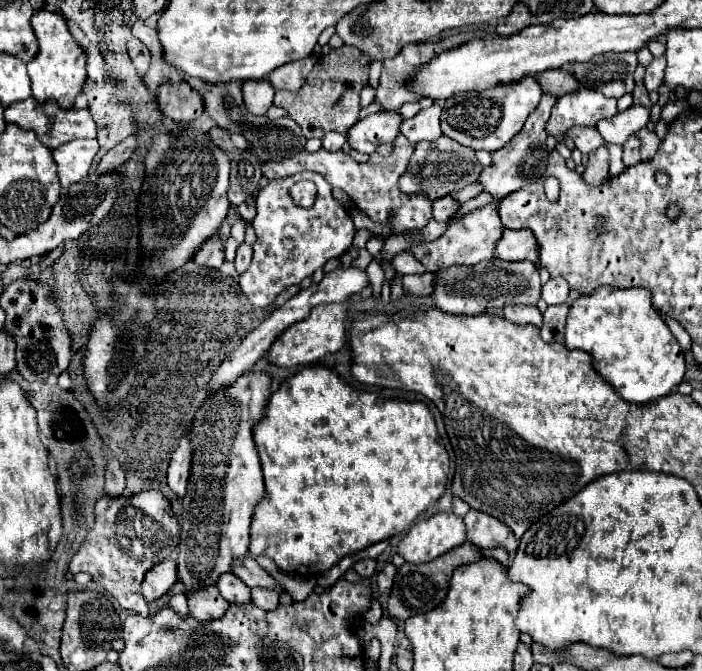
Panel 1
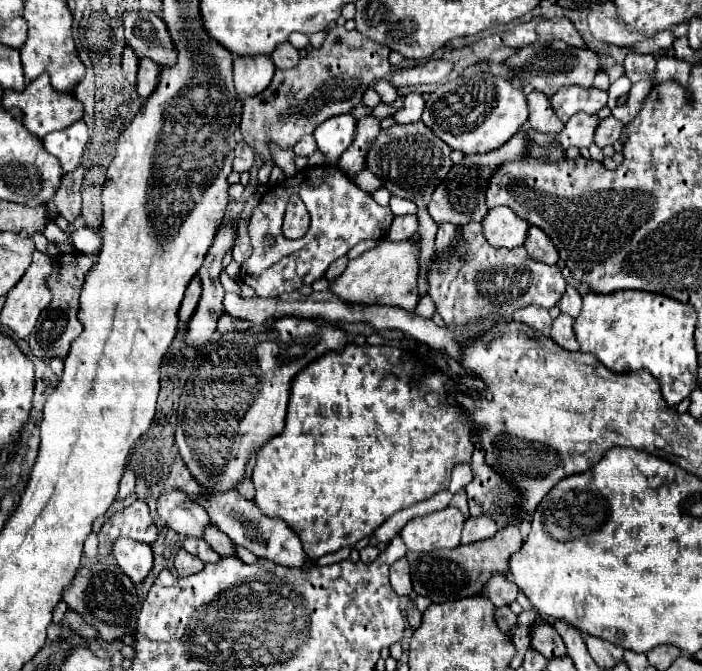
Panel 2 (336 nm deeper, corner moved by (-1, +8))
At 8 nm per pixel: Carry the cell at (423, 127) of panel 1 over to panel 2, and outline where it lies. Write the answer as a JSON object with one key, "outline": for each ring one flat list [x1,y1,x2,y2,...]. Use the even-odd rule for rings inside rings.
{"outline":[[409,93,405,97,403,107,393,115,397,123,415,123,421,119,421,113,425,109,425,99,421,93]]}

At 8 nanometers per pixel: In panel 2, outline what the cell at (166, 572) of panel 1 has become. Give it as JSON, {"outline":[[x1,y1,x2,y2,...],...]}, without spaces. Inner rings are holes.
{"outline":[[119,539,113,545,113,557,133,583,143,583,153,569,153,549,147,543]]}

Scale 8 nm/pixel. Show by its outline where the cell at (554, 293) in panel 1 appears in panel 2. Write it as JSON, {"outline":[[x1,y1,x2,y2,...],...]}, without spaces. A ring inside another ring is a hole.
{"outline":[[567,285,567,291,565,291,565,295,561,297,559,307,561,307,561,313,567,313,567,315,571,315,571,317,577,317,577,315,579,315,579,311,581,311,581,295,577,293,575,287]]}

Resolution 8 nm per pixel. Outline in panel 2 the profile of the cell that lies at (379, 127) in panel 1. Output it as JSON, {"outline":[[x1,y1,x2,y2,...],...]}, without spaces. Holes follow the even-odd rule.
{"outline":[[351,113,331,117,329,121,323,121,313,137,317,141,317,149,323,151,327,163,331,165,351,143,357,131,357,121]]}

